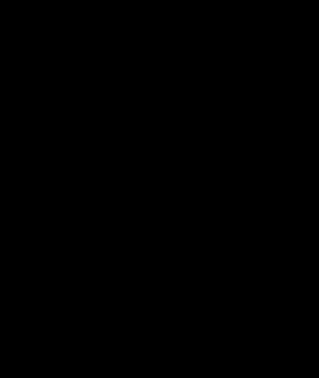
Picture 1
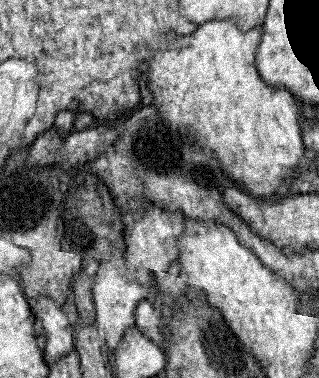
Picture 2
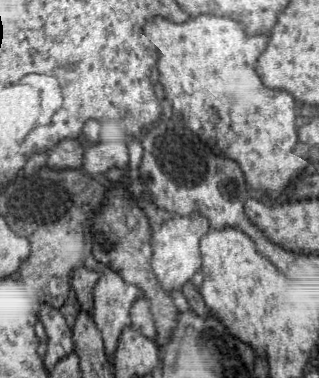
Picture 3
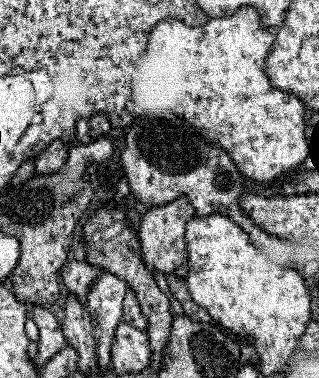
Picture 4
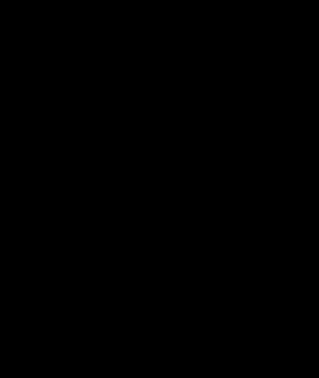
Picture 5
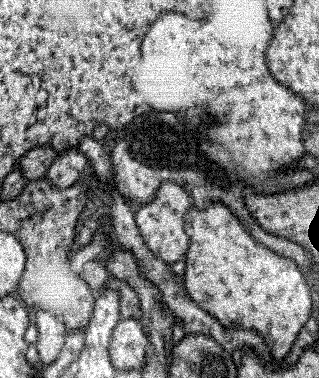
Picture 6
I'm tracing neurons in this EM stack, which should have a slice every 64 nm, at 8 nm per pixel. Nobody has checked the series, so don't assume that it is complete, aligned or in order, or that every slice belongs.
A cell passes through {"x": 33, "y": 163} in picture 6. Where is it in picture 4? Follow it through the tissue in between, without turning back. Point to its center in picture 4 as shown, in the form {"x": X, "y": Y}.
{"x": 53, "y": 160}

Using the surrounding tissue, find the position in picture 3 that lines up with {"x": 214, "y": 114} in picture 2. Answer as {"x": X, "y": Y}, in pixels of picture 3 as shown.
{"x": 235, "y": 125}

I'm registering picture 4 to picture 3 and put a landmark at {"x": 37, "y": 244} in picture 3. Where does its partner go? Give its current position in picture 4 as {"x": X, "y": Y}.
{"x": 24, "y": 244}

